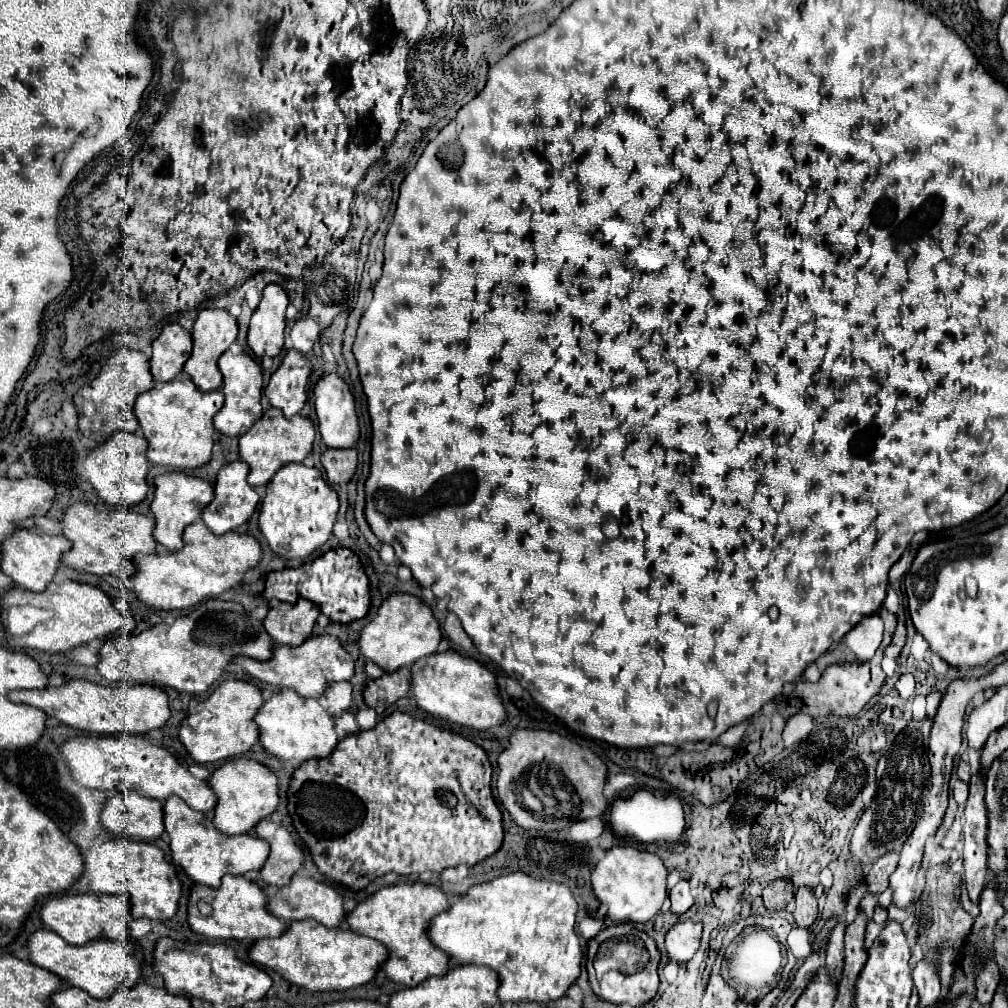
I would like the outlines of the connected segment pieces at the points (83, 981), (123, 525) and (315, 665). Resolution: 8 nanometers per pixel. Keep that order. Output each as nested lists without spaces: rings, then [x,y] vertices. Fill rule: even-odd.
[[[38,930],[38,932],[34,932],[30,936],[28,950],[30,950],[32,964],[54,972],[68,986],[82,988],[94,998],[108,998],[118,986],[132,988],[142,976],[142,968],[140,966],[143,963],[143,955],[136,953],[136,945],[131,941],[124,944],[120,940],[96,938],[96,940],[88,942],[88,944],[84,944],[84,946],[72,946],[72,944],[64,942],[52,930]]]
[[[74,504],[66,510],[64,514],[64,536],[72,542],[72,548],[62,556],[62,562],[74,570],[80,572],[88,572],[88,574],[96,574],[96,576],[122,576],[122,578],[132,578],[132,574],[136,574],[136,564],[134,564],[134,556],[136,554],[156,554],[156,540],[152,536],[154,532],[154,516],[144,516],[144,514],[136,514],[132,510],[112,510],[112,512],[100,512],[96,510],[96,506],[92,504]]]
[[[322,634],[322,636],[310,636],[304,644],[300,646],[278,646],[274,648],[274,658],[260,662],[244,656],[234,658],[236,664],[240,664],[246,672],[250,672],[254,678],[268,682],[278,688],[292,688],[300,696],[312,696],[320,698],[330,682],[342,682],[350,680],[354,676],[354,660],[346,652],[346,648],[340,644],[336,636]]]

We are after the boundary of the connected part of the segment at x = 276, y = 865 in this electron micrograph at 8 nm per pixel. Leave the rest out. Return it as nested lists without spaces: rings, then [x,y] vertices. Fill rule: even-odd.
[[[264,818],[256,826],[256,834],[270,842],[272,852],[260,870],[264,882],[270,886],[286,886],[292,878],[292,874],[298,872],[298,868],[304,862],[304,852],[292,838],[292,834],[282,826],[272,822],[270,818]]]

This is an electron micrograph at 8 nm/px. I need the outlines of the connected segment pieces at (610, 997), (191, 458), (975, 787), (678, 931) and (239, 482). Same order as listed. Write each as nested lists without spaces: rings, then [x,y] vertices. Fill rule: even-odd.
[[[650,938],[648,964],[634,972],[634,974],[622,974],[620,970],[606,972],[600,980],[596,978],[594,970],[590,970],[590,986],[592,990],[614,1004],[630,1004],[630,1006],[642,1006],[650,1002],[658,994],[658,962],[660,962],[660,950],[656,948],[656,942]]]
[[[174,378],[166,384],[156,384],[154,390],[140,394],[136,400],[136,416],[148,440],[148,460],[158,466],[176,470],[194,470],[210,462],[214,446],[214,414],[222,408],[224,394],[220,390],[202,392],[190,378]]]
[[[974,772],[970,780],[970,796],[964,816],[964,884],[972,904],[978,904],[984,884],[988,882],[988,816],[984,806],[984,780],[978,772]]]
[[[686,920],[674,924],[668,934],[666,934],[666,948],[670,954],[670,960],[674,962],[686,962],[690,960],[698,946],[700,946],[700,936],[702,936],[702,922]]]
[[[242,460],[230,462],[230,464],[226,464],[226,466],[220,468],[218,478],[216,478],[216,484],[214,484],[214,500],[202,510],[202,516],[200,516],[204,520],[204,524],[214,534],[226,534],[226,532],[238,528],[240,524],[248,522],[248,518],[254,514],[260,496],[246,482],[248,470],[250,470],[250,466],[246,462],[242,462]]]

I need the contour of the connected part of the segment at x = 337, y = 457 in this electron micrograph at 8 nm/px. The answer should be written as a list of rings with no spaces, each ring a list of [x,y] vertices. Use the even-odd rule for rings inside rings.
[[[326,450],[322,454],[326,476],[332,484],[348,484],[356,472],[358,456],[356,450]]]

